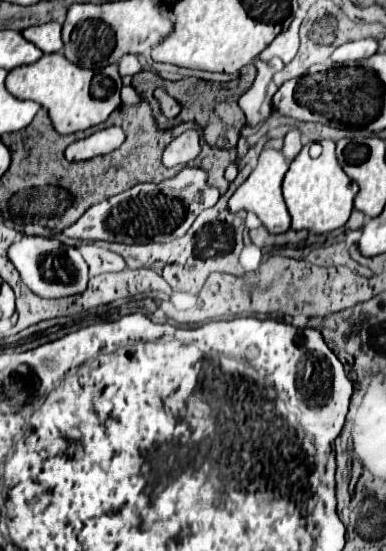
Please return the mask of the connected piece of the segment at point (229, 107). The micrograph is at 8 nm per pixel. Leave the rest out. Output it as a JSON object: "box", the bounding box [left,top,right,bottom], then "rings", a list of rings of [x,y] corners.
{"box":[165,65,257,149],"rings":[[[247,65],[247,67],[241,69],[241,73],[239,73],[237,79],[227,81],[227,83],[213,83],[211,85],[211,83],[201,81],[201,79],[187,79],[187,81],[177,81],[177,83],[165,81],[165,89],[175,99],[181,99],[181,105],[183,105],[181,121],[189,121],[189,117],[191,117],[191,121],[195,121],[195,123],[201,125],[207,143],[213,145],[213,147],[223,149],[223,147],[235,145],[235,137],[231,139],[229,133],[239,133],[241,127],[245,125],[245,113],[241,111],[241,107],[239,107],[237,101],[253,85],[255,75],[257,75],[257,69],[253,65]]]}

